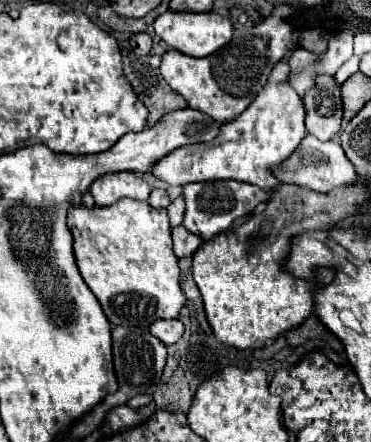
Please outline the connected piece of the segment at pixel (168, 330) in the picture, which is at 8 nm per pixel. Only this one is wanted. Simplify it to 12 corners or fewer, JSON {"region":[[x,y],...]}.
{"region":[[158,319],[150,333],[162,343],[172,345],[182,337],[184,325]]}

